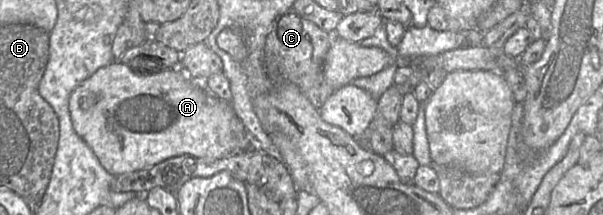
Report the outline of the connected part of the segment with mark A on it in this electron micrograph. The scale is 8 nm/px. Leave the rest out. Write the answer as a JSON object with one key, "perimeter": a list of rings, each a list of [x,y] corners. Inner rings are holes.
{"perimeter":[[[113,61],[74,89],[69,99],[69,111],[75,132],[113,176],[140,171],[180,155],[215,161],[256,147],[231,102],[210,93],[205,85],[192,80],[181,67],[141,74],[120,61]]]}

